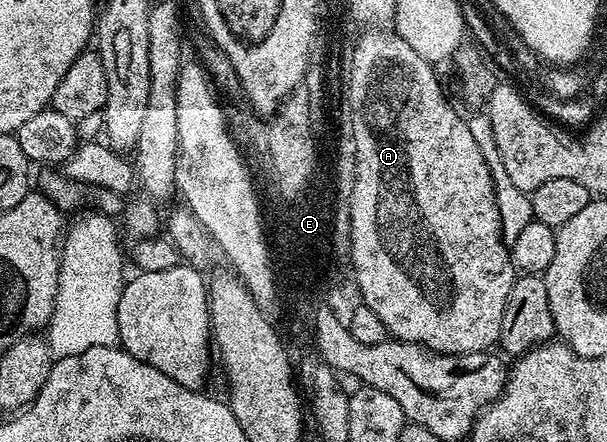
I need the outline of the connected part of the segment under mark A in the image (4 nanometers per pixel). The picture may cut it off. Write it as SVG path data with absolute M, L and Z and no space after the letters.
M395 31L387 35L367 36L356 52L352 72L352 108L355 109L356 142L359 144L359 175L355 193L352 196L353 236L355 236L355 262L359 268L360 284L365 290L368 302L379 312L380 323L387 328L387 335L397 341L419 344L430 353L444 353L452 356L488 352L500 339L504 311L518 275L512 264L509 245L500 227L500 211L496 205L496 191L492 185L492 175L470 134L468 123L448 105L444 88L436 77L437 69L426 62L412 47L397 36Z

